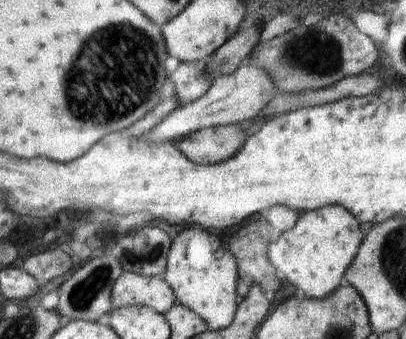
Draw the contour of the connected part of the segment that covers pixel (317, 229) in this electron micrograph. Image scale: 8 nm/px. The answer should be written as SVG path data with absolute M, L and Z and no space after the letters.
M330 205L301 212L296 225L283 231L277 241L269 242L268 259L281 279L286 279L308 299L322 299L344 283L346 269L362 243L357 219L344 207Z

